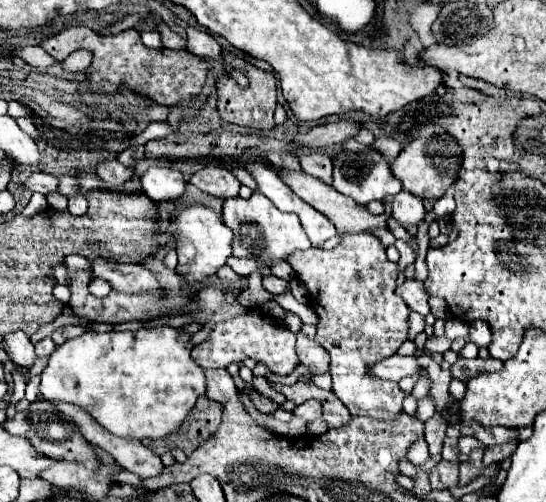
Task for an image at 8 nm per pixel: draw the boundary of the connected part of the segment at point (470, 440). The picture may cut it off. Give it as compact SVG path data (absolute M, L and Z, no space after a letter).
M467 436L459 438L457 447L461 453L466 455L468 455L470 451L477 448L482 448L484 453L486 452L486 449L488 449L487 446L485 446L483 443L481 444L475 437Z

